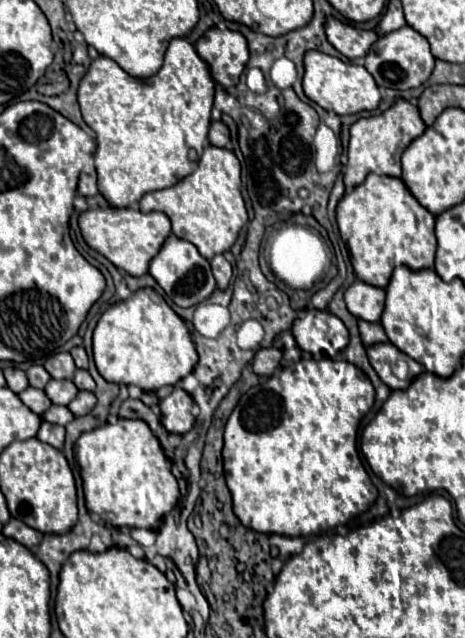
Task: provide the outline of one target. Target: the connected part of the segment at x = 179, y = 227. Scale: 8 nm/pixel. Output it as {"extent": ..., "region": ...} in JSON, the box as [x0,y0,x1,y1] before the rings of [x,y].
{"extent":[139,146,247,260],"region":[[[207,146],[199,158],[197,170],[171,188],[151,192],[139,202],[141,212],[163,212],[173,226],[173,234],[191,242],[199,254],[211,260],[217,254],[229,252],[239,230],[247,222],[245,202],[241,198],[241,166],[233,152],[217,146]]]}

